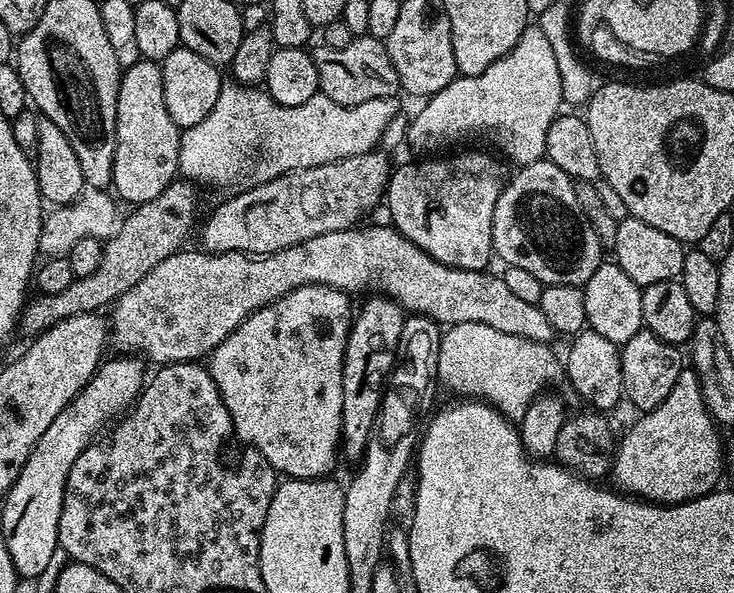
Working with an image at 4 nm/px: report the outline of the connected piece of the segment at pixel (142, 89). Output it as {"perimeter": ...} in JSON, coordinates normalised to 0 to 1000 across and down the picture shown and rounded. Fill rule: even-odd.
{"perimeter":[[[193,98],[183,111],[168,116],[158,180],[158,245],[151,309],[165,339],[176,337],[180,347],[204,341],[204,334],[215,334],[215,327],[221,327],[221,320],[241,302],[247,221],[237,199],[232,199],[232,185],[226,185],[218,108]]]}

